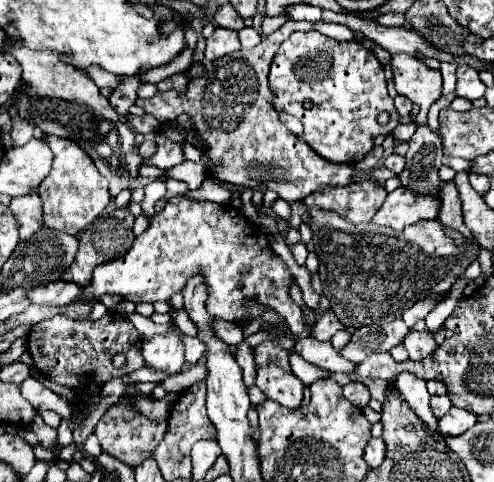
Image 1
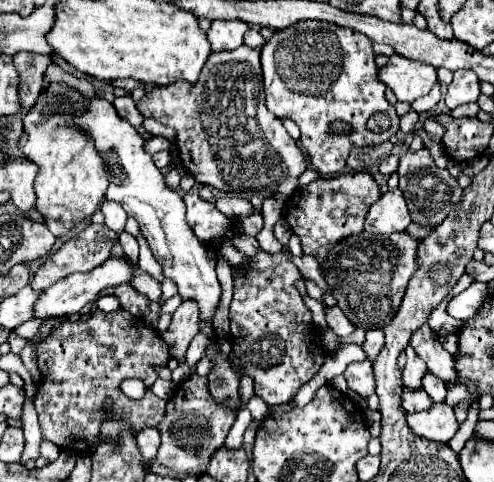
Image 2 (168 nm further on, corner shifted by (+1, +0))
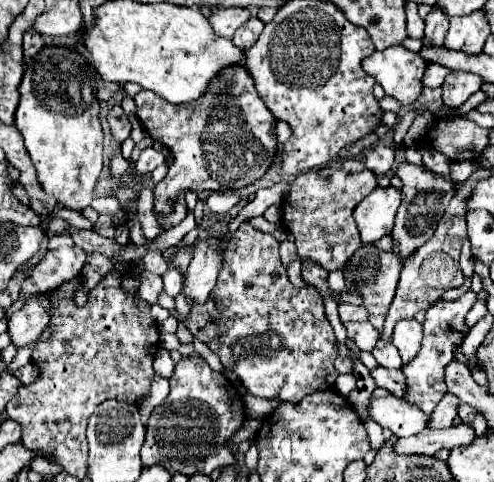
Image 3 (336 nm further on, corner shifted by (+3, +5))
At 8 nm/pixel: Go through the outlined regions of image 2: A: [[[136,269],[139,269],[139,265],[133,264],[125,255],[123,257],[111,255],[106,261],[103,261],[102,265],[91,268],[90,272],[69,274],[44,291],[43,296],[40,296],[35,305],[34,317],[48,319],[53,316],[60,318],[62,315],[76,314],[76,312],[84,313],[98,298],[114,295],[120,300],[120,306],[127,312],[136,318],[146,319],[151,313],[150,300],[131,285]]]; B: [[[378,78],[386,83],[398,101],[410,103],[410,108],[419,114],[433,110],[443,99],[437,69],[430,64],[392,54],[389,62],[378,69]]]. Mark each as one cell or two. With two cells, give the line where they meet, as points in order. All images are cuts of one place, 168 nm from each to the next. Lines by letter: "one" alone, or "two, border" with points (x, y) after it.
A: two, border (130, 283), (105, 287), (98, 294), (99, 297)
B: two, border (437, 80), (426, 94), (410, 103)

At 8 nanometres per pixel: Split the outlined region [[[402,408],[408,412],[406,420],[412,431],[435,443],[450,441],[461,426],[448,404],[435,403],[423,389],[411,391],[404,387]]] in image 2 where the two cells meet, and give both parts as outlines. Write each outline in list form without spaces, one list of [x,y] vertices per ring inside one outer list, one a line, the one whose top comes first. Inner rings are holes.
[[[404,387],[402,393],[402,408],[404,408],[406,412],[423,412],[432,408],[434,404],[435,402],[431,400],[425,390],[419,389],[411,391]]]
[[[435,403],[432,408],[423,412],[408,413],[406,420],[417,436],[435,443],[450,441],[461,426],[454,410],[445,403]]]

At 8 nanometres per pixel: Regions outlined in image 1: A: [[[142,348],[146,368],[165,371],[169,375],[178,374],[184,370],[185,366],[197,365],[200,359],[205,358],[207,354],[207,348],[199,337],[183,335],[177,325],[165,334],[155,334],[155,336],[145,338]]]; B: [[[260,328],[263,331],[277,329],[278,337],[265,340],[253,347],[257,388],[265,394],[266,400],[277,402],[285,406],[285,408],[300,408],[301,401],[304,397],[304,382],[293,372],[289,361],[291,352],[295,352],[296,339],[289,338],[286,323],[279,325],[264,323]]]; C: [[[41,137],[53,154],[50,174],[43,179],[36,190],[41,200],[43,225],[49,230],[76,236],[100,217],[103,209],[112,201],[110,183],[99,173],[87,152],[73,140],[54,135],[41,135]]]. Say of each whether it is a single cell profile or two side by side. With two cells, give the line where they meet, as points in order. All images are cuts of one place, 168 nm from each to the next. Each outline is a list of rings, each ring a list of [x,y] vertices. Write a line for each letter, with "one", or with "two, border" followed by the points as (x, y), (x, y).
A: two, border (184, 335), (182, 337), (183, 355), (187, 365)
B: one
C: one

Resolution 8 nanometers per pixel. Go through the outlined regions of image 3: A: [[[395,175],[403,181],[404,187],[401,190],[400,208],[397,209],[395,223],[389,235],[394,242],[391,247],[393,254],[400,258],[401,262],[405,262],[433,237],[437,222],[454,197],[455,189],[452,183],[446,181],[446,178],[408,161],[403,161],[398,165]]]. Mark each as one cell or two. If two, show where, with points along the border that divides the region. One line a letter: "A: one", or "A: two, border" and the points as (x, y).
A: one

